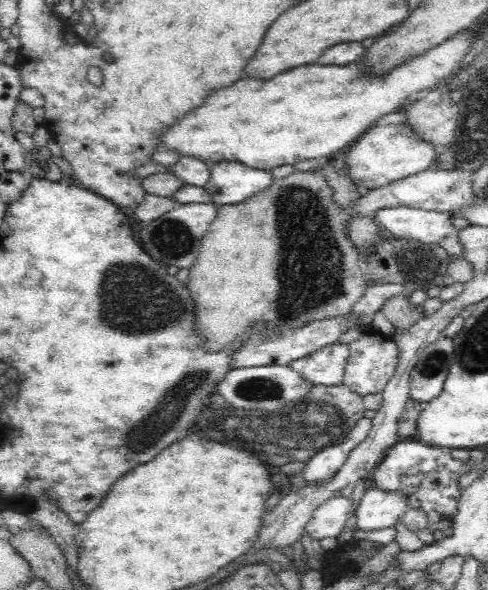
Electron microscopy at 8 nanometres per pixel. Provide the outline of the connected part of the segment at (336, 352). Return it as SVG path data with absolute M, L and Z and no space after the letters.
M333 343L288 363L290 370L313 386L336 386L344 381L348 345Z

